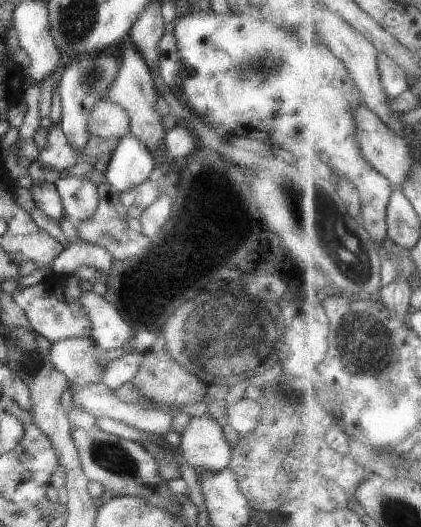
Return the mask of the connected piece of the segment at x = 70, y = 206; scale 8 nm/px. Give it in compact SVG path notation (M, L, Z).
M63 174L54 184L66 215L76 222L91 219L98 206L97 186L90 179Z

